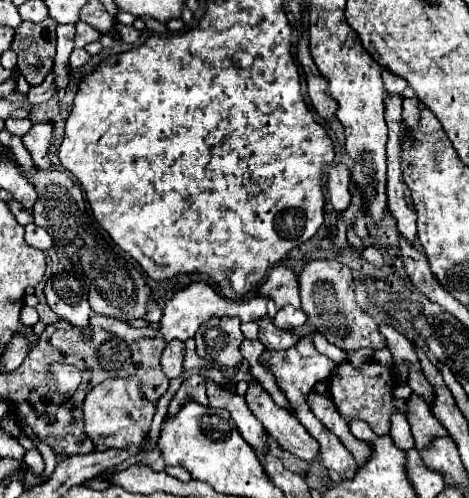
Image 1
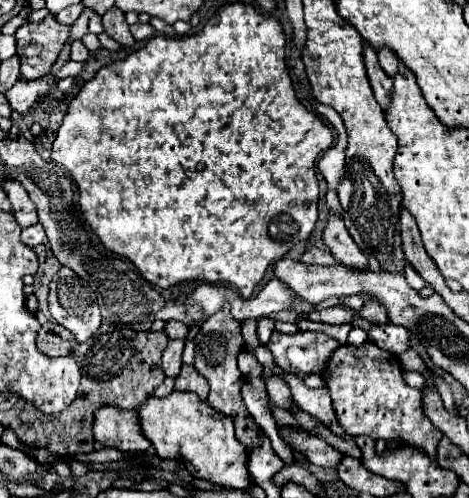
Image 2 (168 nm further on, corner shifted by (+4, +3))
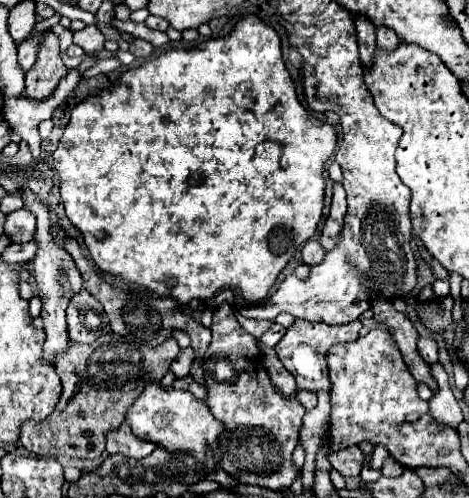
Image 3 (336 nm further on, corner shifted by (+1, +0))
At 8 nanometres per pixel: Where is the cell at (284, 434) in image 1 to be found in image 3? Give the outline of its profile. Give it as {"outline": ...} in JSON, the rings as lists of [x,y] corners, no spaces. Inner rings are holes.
{"outline":[[[357,446],[337,450],[329,454],[329,462],[343,476],[359,476],[363,466],[363,452]]]}

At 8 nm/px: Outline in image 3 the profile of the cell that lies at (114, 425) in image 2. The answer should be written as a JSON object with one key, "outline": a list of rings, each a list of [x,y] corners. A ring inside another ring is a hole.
{"outline":[[[123,424],[117,430],[107,434],[107,452],[109,454],[123,454],[123,456],[139,460],[139,458],[149,456],[155,448],[157,448],[155,444],[133,436],[133,432],[127,424]]]}

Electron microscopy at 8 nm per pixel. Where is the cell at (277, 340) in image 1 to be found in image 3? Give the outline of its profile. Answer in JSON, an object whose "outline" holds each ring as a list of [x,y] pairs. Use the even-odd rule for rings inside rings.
{"outline":[[[297,320],[287,334],[281,338],[281,342],[275,346],[275,352],[281,360],[281,364],[295,376],[297,386],[309,392],[317,392],[317,390],[329,390],[331,382],[327,376],[327,352],[331,346],[339,344],[339,342],[351,342],[359,338],[359,330],[361,330],[361,322],[355,320],[351,324],[345,326],[327,326],[327,324],[317,324],[317,322],[307,322],[307,320]]]}

